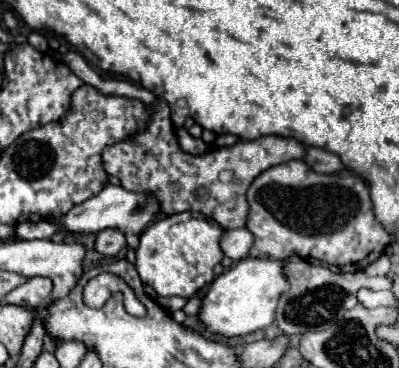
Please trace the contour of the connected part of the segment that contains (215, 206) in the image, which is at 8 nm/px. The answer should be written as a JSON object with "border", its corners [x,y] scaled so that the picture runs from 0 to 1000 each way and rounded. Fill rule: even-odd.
{"border":[[[406,269],[386,280],[386,313],[376,345],[361,361],[346,361],[331,383],[276,394],[256,416],[266,470],[296,470],[306,508],[321,519],[381,519],[401,530],[411,584],[496,573],[551,606],[561,622],[596,622],[617,611],[617,584],[627,568],[617,519],[642,476],[652,476],[672,454],[762,427],[767,399],[752,383],[697,367],[672,367],[637,383],[602,383],[581,399],[551,399],[511,421],[471,421],[446,399],[436,340],[426,329],[426,291]],[[551,465],[581,465],[586,486],[576,497],[556,497],[546,486]]]}

